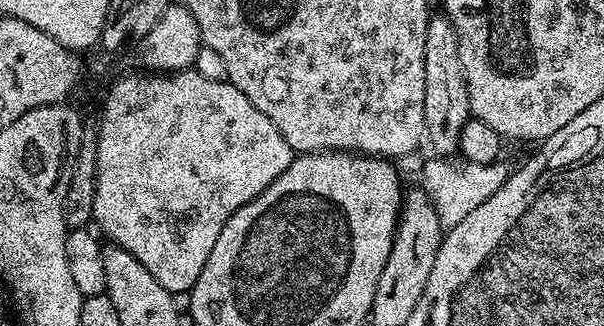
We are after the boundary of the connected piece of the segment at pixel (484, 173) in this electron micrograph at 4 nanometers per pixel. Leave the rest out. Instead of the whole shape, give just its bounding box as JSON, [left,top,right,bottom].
[418,157,510,229]

